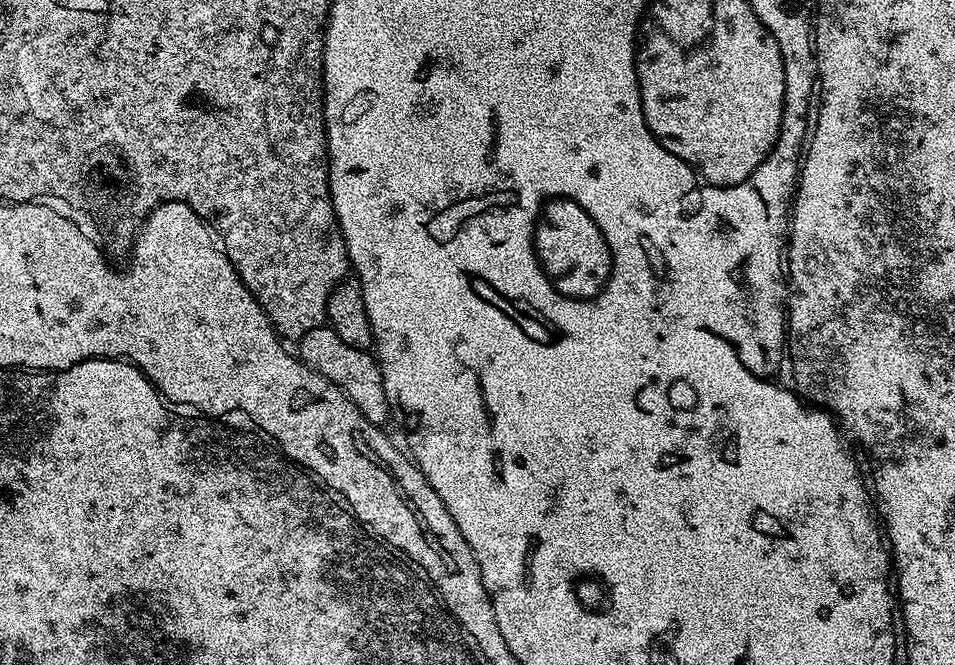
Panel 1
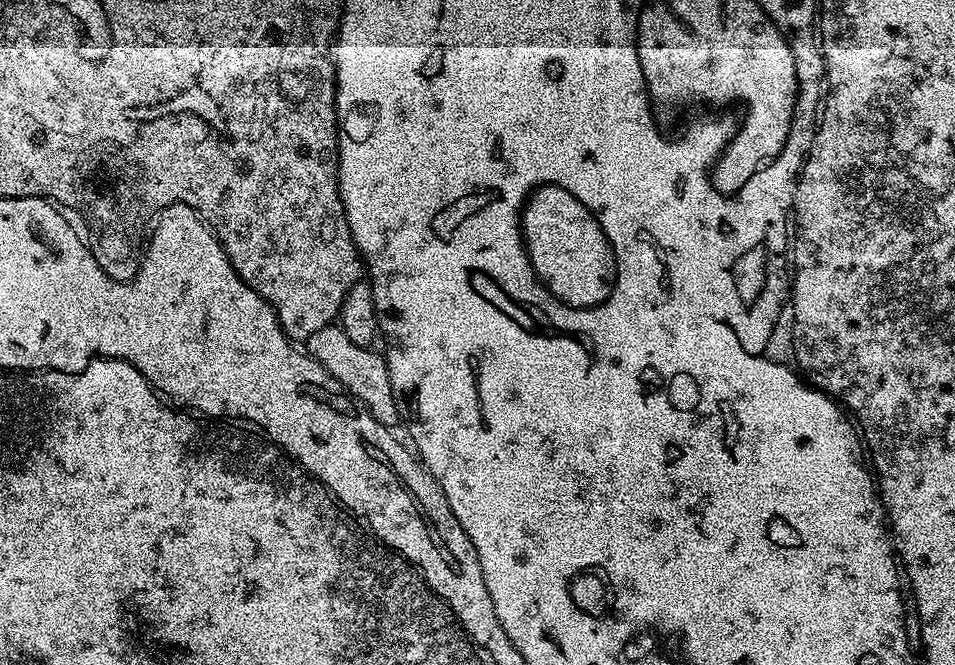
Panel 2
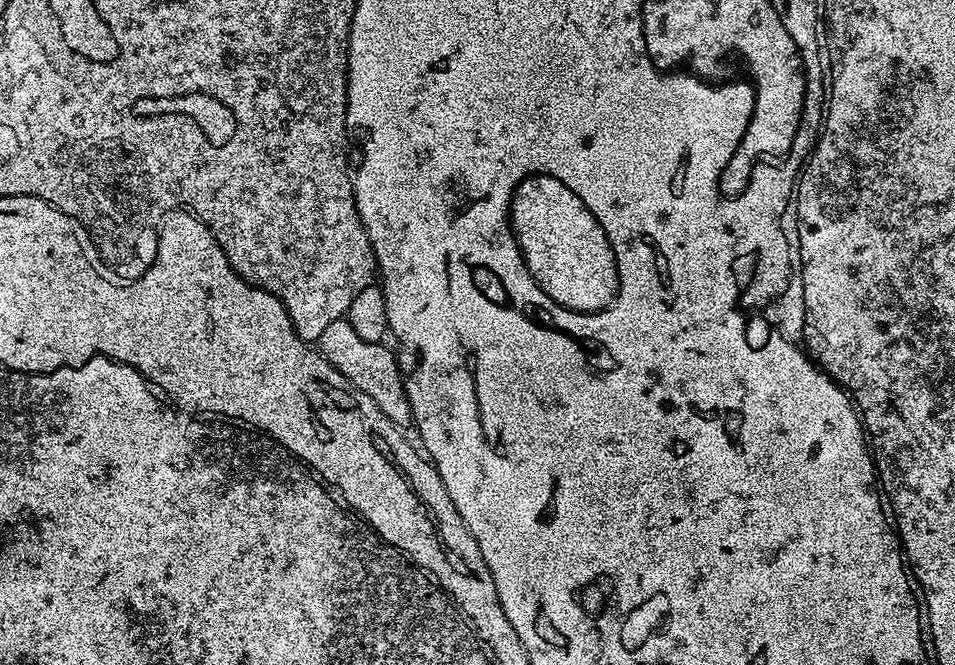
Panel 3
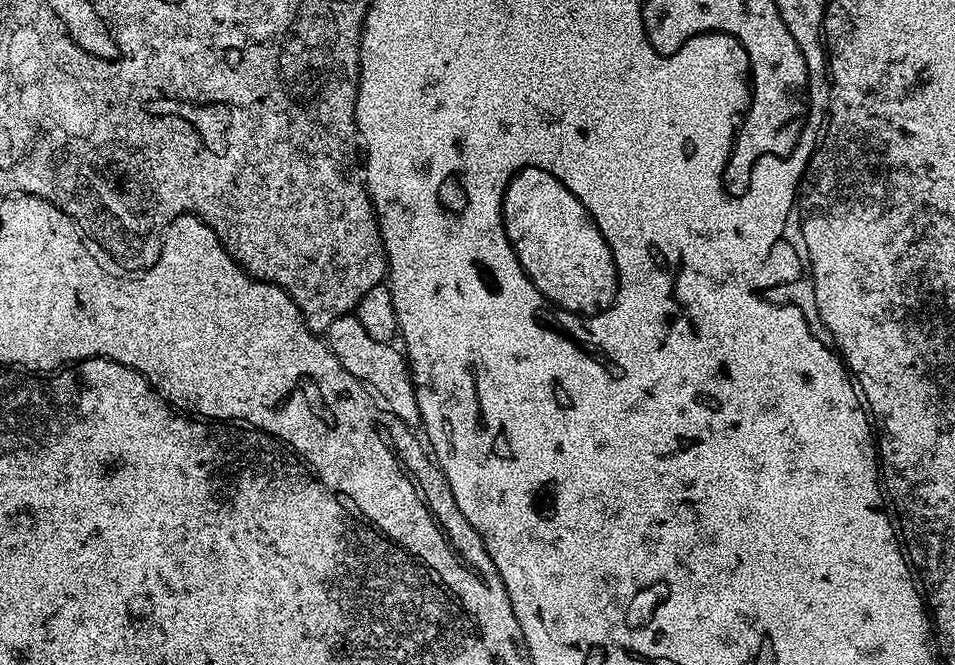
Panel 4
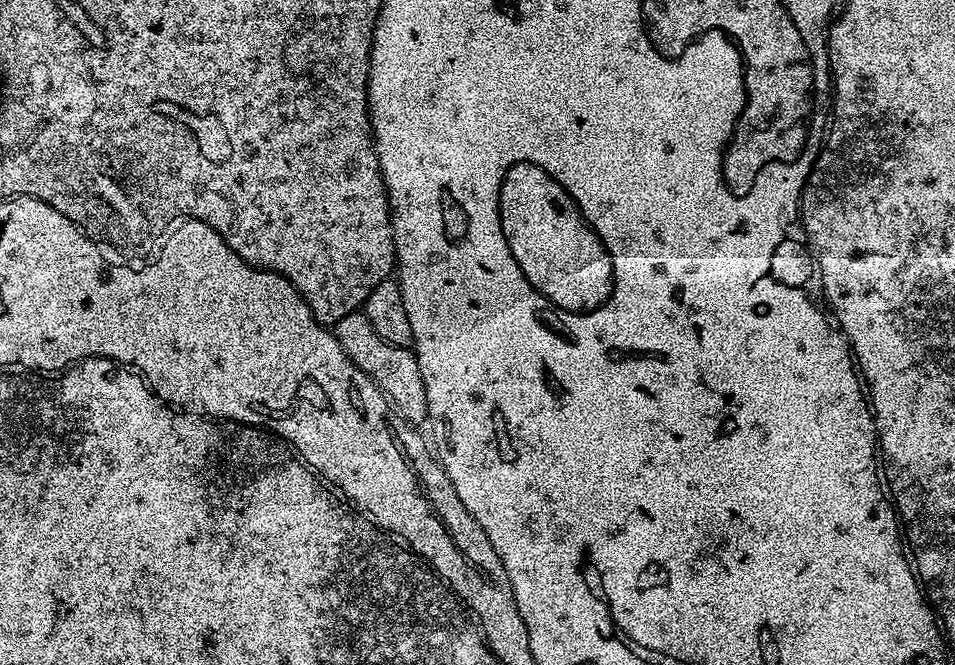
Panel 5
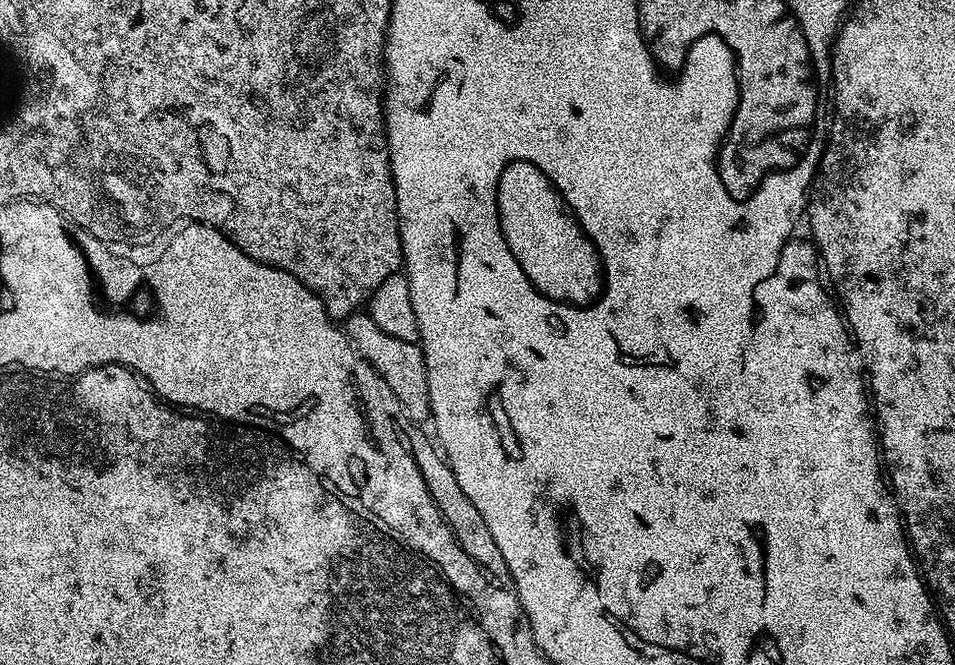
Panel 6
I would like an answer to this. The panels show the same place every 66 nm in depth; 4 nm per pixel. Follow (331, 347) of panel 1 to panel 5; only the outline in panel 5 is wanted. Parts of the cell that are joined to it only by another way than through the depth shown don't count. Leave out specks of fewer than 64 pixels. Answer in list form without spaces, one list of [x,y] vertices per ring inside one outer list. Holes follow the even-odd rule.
[[[363,310],[346,314],[346,318],[342,318],[334,325],[334,331],[337,342],[342,346],[342,350],[346,350],[350,362],[354,362],[354,366],[358,370],[362,370],[380,387],[380,391],[388,397],[391,407],[400,413],[402,419],[409,426],[417,426],[416,424],[425,423],[428,420],[426,386],[422,382],[422,370],[418,366],[418,358],[412,348],[399,348],[382,338],[378,338],[374,326],[370,326],[370,318],[366,318]]]

